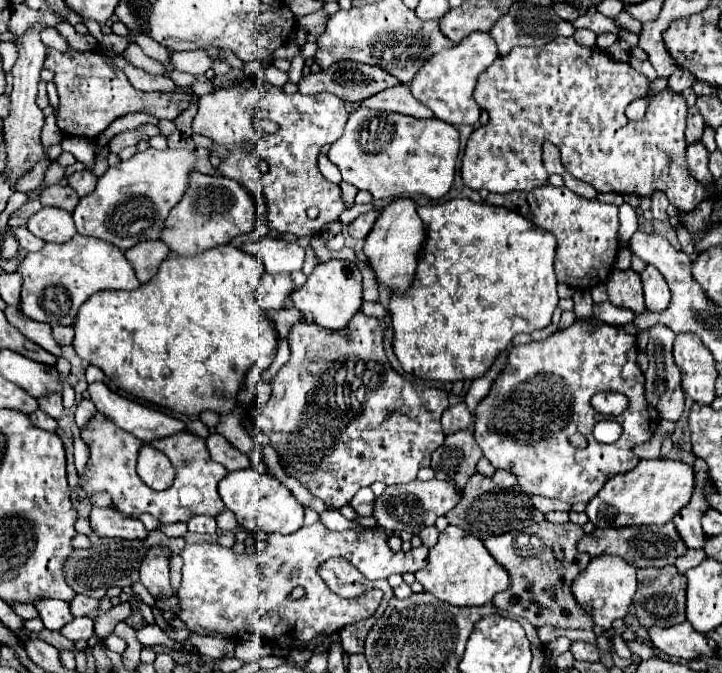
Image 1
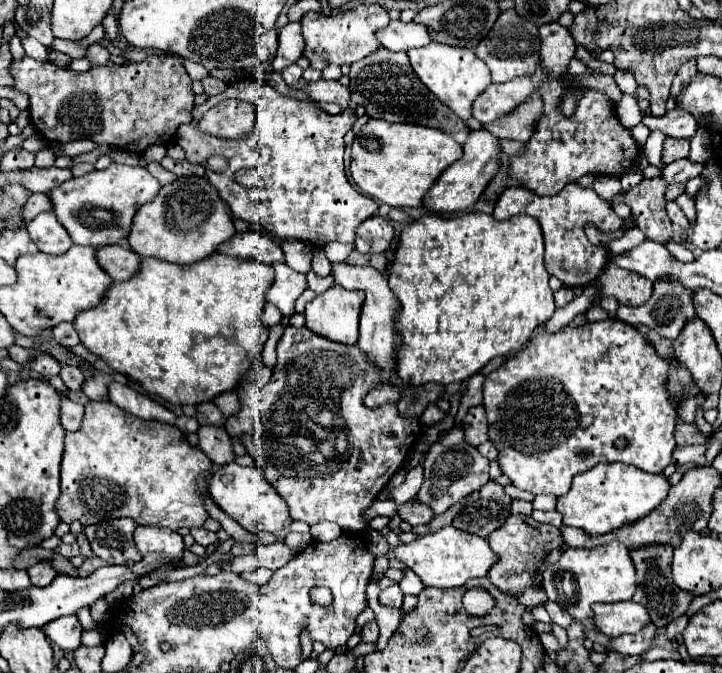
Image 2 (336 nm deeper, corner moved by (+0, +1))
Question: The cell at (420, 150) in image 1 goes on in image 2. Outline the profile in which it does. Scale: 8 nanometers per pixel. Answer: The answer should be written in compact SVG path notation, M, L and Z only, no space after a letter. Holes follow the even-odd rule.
M369 118L363 132L355 136L351 146L351 178L359 192L393 208L417 208L433 180L463 156L463 146L445 132L421 124L387 122L385 118Z

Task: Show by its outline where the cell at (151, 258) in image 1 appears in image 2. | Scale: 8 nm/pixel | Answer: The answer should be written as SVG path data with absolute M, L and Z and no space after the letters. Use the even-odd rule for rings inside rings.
M127 244L99 248L99 264L113 280L129 280L141 270L141 256Z

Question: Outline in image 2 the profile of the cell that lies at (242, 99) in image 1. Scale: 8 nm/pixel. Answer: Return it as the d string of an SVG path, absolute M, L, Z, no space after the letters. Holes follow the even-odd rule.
M237 80L229 84L229 88L213 98L207 98L207 102L199 104L193 108L195 120L205 114L211 106L225 98L239 98L247 100L257 108L257 122L247 140L217 140L213 136L207 136L205 132L199 132L195 124L185 124L177 130L177 144L185 150L189 162L199 162L205 164L209 154L223 154L229 160L229 168L223 174L207 174L211 184L219 190L219 196L227 202L233 218L241 218L245 222L257 222L263 224L267 230L275 232L281 238L297 238L305 240L311 244L327 244L327 242L353 242L355 240L355 228L371 218L377 212L377 202L359 194L347 180L345 170L343 170L343 136L347 130L351 130L355 122L355 110L345 108L341 114L331 116L325 114L323 110L315 108L313 104L299 102L295 98L281 96L277 90L273 90L267 82L259 80ZM239 168L261 168L263 170L263 186L247 188L235 180L235 174Z

